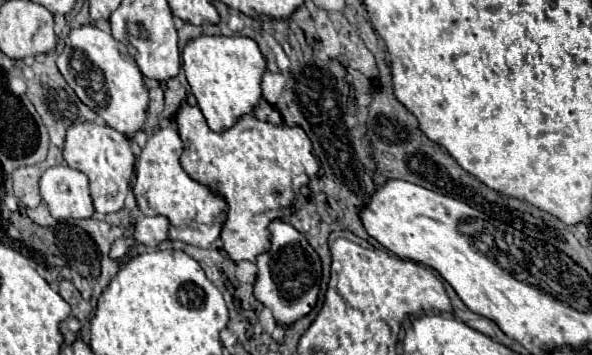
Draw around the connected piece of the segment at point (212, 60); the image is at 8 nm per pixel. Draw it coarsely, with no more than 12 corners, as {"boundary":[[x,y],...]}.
{"boundary":[[199,36],[183,68],[213,132],[251,114],[267,70],[255,40]]}

